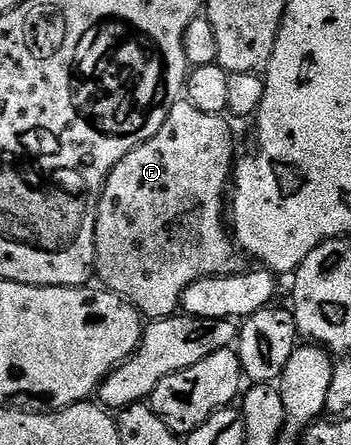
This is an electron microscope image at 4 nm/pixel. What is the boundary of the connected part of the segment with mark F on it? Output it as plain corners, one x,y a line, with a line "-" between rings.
182,98
172,107
166,122
162,122
162,130
158,130
158,134
154,134
154,138
150,138
142,146
130,150
130,154
126,154
126,158
122,158
118,166
114,166
102,190
102,198
96,211
96,272
98,280
100,276
99,283
107,291
118,294
124,300
129,300
140,311
141,317
149,321
163,320
166,316
177,315
184,291
192,283
206,279
208,276
226,276
235,273
241,267
237,245
226,227
226,193
229,191
230,181
234,176
232,128
226,121
224,116
206,114
198,110
198,106
194,106
187,98

